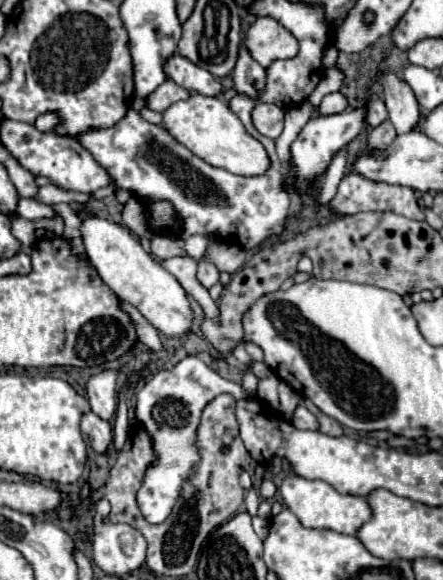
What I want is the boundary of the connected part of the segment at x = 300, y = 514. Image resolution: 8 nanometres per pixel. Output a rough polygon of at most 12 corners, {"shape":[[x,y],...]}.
{"shape":[[283,479],[279,493],[303,527],[355,535],[365,497],[325,481]]}

